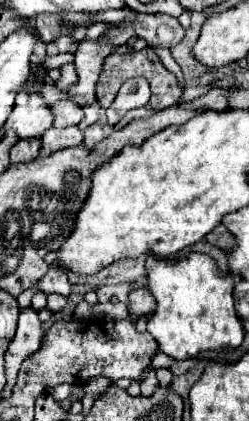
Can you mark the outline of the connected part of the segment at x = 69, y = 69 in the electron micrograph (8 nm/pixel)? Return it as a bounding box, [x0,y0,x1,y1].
[56,63,77,88]

